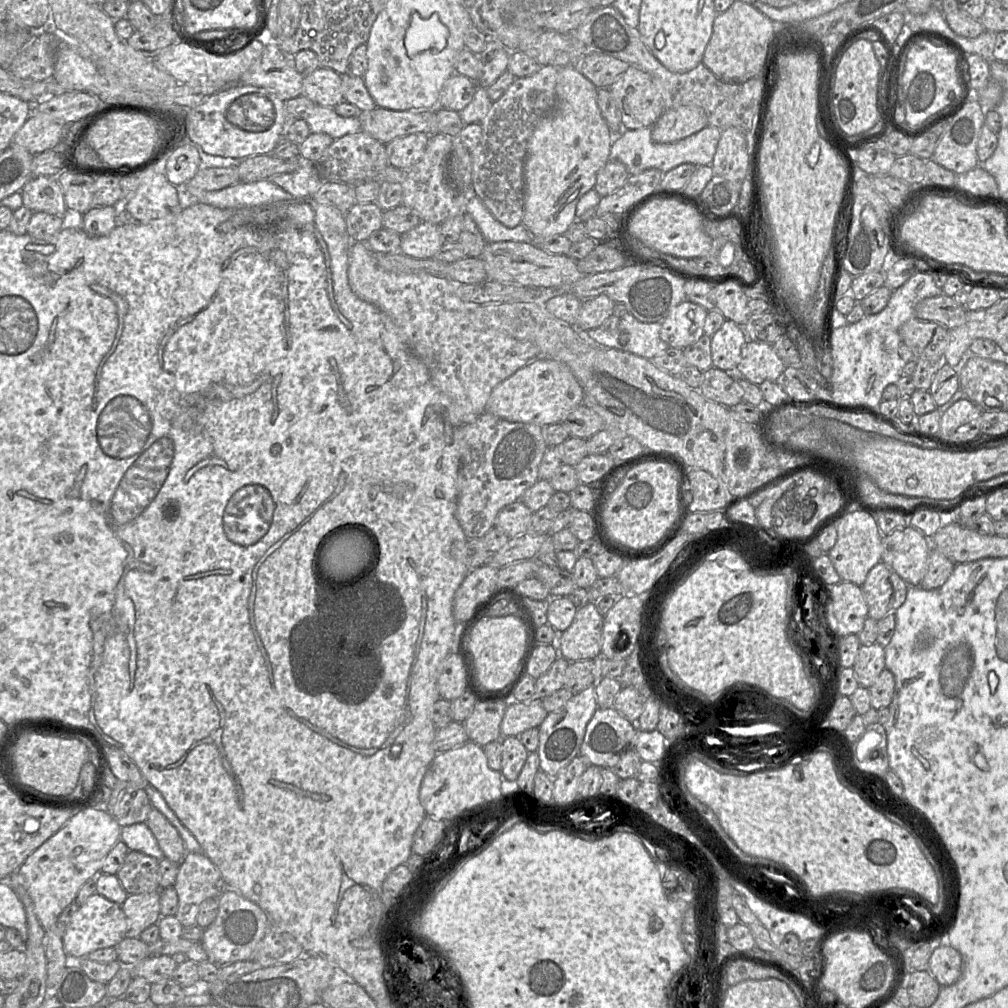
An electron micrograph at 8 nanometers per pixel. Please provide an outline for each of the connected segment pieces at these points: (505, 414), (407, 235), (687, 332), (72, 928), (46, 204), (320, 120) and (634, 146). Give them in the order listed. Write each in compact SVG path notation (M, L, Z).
M537 357L495 386L485 412L499 418L540 426L561 421L583 402L584 392L571 370L562 362Z
M421 221L401 235L400 252L417 259L432 258L443 245L439 224Z
M683 300L663 319L660 338L670 347L684 349L704 334L707 313L702 306Z
M94 893L72 916L62 937L64 952L70 960L79 961L98 949L115 947L125 938L125 931L126 916L121 905Z
M32 177L20 193L23 205L33 212L46 212L59 217L66 212L64 194L57 177Z
M317 104L307 110L305 121L311 133L324 133L334 140L347 134L362 131L361 123L357 116L342 117L333 108Z
M706 126L700 131L685 137L681 140L672 143L657 143L651 138L651 127L645 127L640 129L623 129L621 133L614 136L614 141L611 144L609 160L617 160L623 163L629 173L629 175L636 175L644 170L650 168L656 168L663 173L677 167L680 164L691 163L696 166L711 165L713 157L716 152L718 142L721 137L721 130L715 126Z

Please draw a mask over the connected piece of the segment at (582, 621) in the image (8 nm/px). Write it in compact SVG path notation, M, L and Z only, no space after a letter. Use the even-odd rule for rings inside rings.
M595 602L578 608L572 624L560 637L559 656L569 662L594 660L601 655L604 617Z

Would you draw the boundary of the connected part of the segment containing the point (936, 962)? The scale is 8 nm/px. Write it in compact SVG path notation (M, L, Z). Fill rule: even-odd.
M952 946L938 947L930 957L929 972L941 987L953 985L963 972L961 953Z

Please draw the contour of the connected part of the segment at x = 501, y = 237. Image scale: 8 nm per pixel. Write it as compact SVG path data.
M473 196L465 206L465 213L471 215L487 243L500 241L529 242L532 236L520 223L508 228L500 223L486 208L483 202Z

